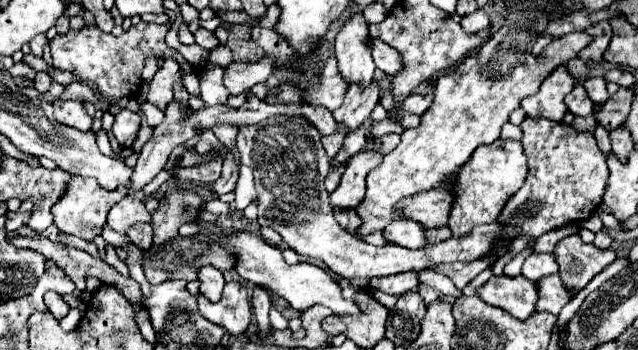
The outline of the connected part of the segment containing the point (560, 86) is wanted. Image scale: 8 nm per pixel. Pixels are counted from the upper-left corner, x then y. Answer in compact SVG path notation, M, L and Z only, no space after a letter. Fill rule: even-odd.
M563 65L555 69L555 73L547 77L547 81L543 81L539 93L523 99L521 109L529 117L547 117L551 121L563 121L563 115L569 111L563 99L567 93L571 93L573 85L575 81Z

